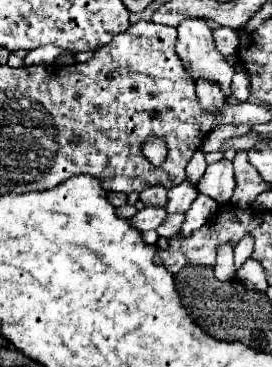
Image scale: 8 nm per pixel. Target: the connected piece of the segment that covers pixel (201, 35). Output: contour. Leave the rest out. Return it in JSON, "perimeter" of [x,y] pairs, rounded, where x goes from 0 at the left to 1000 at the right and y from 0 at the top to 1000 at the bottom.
{"perimeter":[[[680,54],[651,71],[651,153],[673,163],[688,202],[710,218],[768,218],[798,229],[827,267],[849,267],[849,213],[864,191],[835,174],[783,114],[783,82],[754,54]]]}

